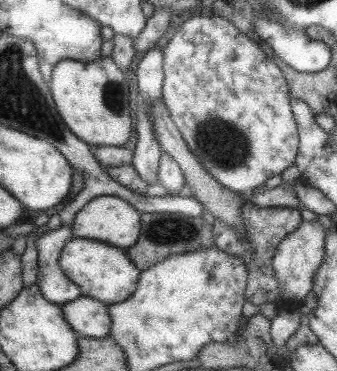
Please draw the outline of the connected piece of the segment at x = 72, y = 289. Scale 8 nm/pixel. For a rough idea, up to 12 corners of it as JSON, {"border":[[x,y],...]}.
{"border":[[68,226],[34,241],[35,283],[49,303],[81,296],[58,265],[73,238]]}

